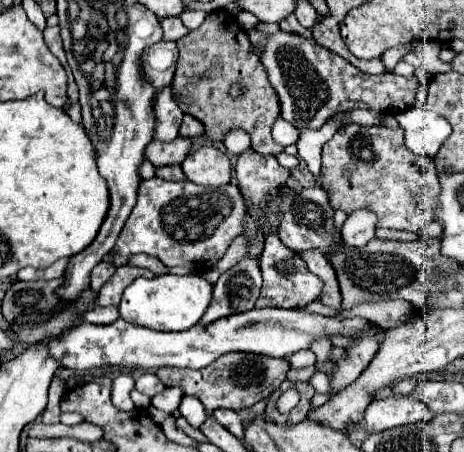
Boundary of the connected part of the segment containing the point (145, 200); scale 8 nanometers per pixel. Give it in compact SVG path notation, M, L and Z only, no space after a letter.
M160 178L144 180L138 190L138 202L116 240L114 264L124 266L132 254L144 252L144 254L156 256L166 266L186 266L192 270L206 272L226 254L230 242L242 234L244 214L246 214L246 208L234 184L204 188L190 180L182 180L182 182L170 182L170 180L160 180Z

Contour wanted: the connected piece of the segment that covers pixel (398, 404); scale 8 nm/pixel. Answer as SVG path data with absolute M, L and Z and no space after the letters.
M388 396L382 400L374 400L364 414L364 430L368 434L392 430L406 424L416 424L422 420L430 420L434 414L424 406L424 402L416 402L412 396Z

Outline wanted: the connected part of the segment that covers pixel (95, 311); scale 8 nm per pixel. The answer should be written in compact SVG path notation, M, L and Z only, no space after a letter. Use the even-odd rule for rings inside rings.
M92 306L84 314L84 320L90 322L90 324L112 324L112 322L118 320L118 308L114 308L114 306L108 306L108 308Z

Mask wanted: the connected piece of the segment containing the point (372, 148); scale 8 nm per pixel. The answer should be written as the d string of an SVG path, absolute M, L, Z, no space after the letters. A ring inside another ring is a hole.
M342 126L322 148L322 174L322 186L328 190L334 210L342 208L346 214L350 214L358 208L372 208L372 212L378 214L378 226L408 232L420 232L428 222L434 220L432 206L440 196L440 182L436 176L434 161L431 158L412 156L412 152L404 146L404 130L400 126Z

